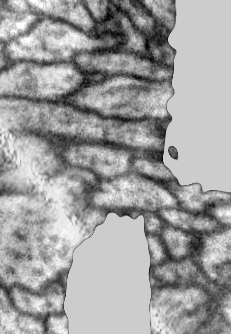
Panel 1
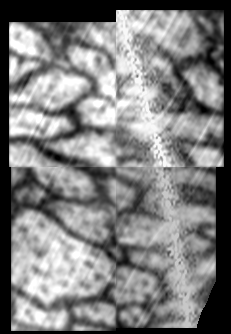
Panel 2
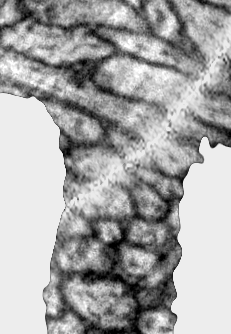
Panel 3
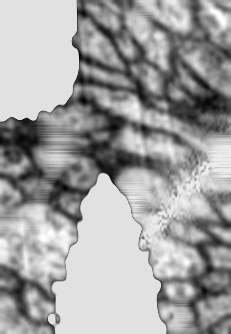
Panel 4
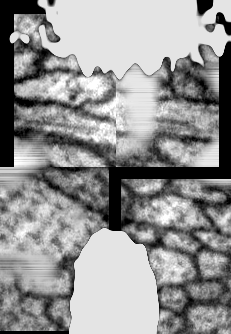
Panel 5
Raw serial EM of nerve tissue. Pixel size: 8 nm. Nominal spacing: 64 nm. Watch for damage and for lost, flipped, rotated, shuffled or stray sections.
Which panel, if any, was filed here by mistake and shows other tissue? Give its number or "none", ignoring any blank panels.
none

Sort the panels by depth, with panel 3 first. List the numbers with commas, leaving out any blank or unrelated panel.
3, 1, 5, 2, 4

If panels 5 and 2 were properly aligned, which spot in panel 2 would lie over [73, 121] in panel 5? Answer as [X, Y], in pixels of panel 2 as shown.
[47, 156]

